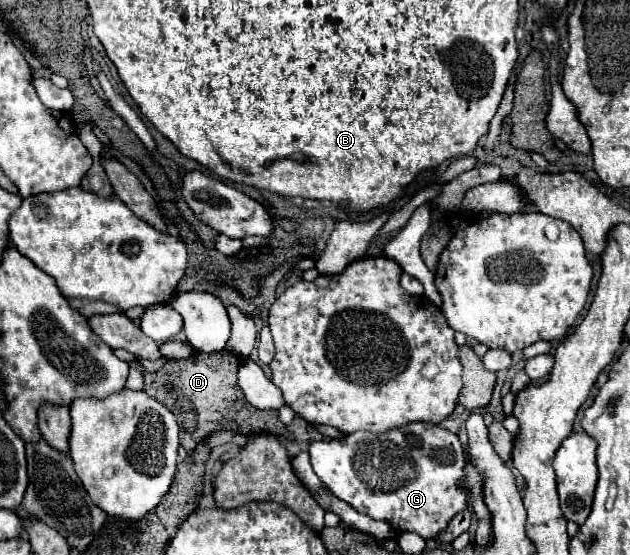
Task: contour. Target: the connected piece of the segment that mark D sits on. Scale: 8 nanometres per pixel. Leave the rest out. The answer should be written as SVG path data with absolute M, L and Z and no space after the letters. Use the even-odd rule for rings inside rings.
M227 350L205 354L195 352L187 360L167 360L167 364L159 372L145 372L145 392L165 404L177 418L181 428L179 440L187 452L193 452L199 442L211 436L217 430L231 430L235 434L275 434L293 440L293 434L279 420L277 410L257 410L253 408L241 394L237 386L237 368L239 358ZM171 382L175 386L173 392L165 388Z

